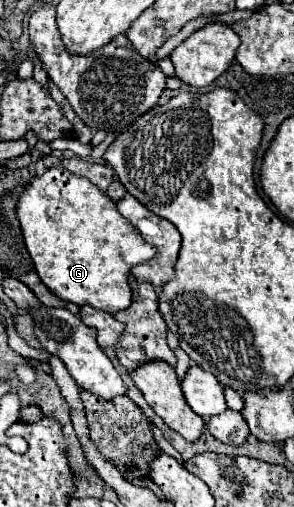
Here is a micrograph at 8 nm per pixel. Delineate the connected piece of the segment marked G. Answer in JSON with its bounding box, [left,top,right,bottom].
[16,167,156,313]

